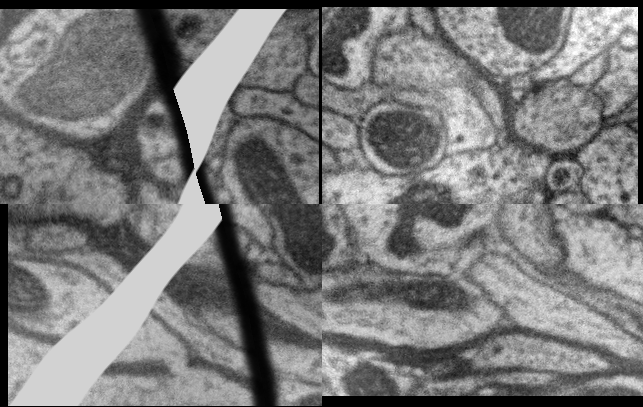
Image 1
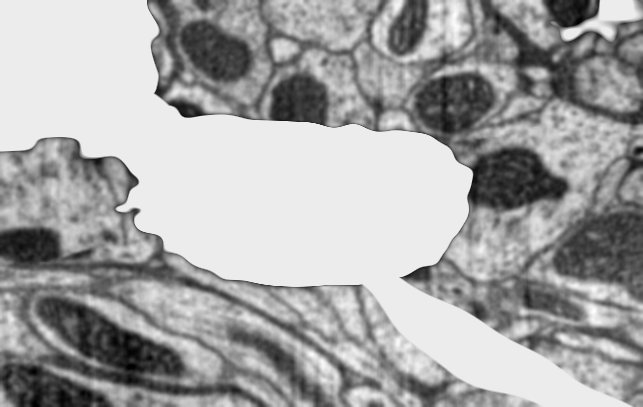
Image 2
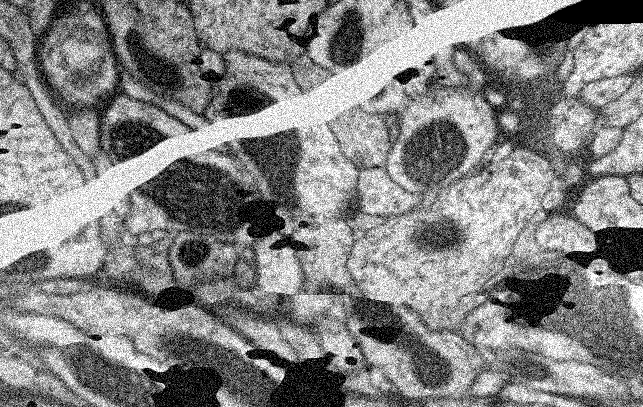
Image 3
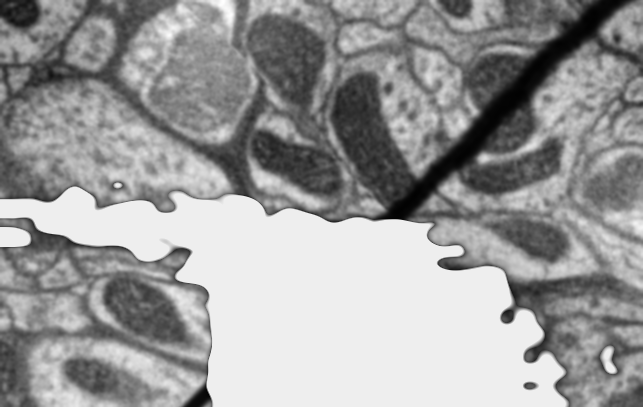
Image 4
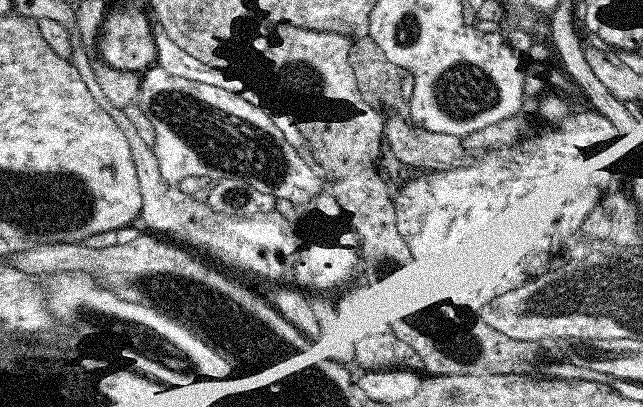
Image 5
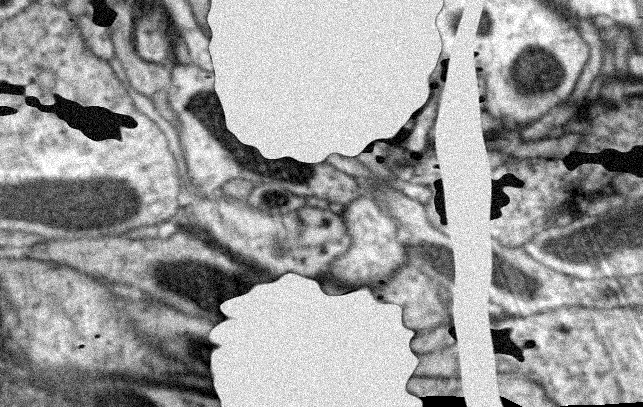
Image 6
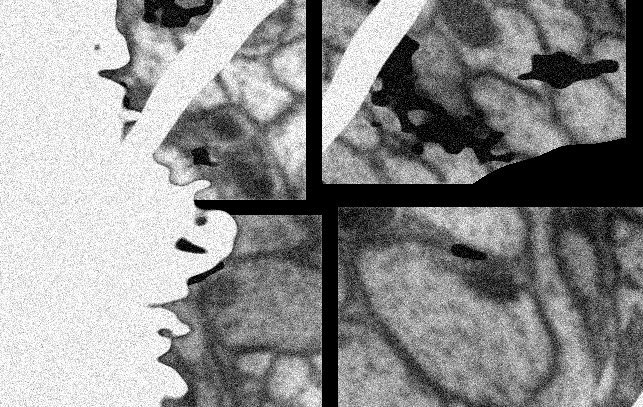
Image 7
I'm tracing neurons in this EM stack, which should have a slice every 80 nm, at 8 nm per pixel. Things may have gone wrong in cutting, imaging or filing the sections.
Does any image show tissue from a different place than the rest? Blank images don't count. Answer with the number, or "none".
7

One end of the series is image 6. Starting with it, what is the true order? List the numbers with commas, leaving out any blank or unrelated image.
6, 5, 3, 2, 4, 1

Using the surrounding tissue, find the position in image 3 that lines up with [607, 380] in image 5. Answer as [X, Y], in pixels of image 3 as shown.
[567, 403]

